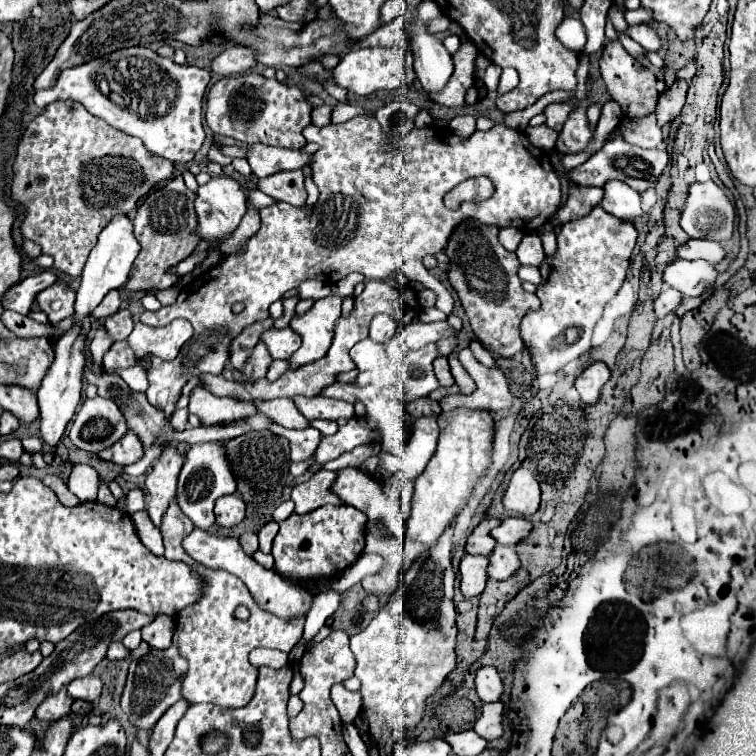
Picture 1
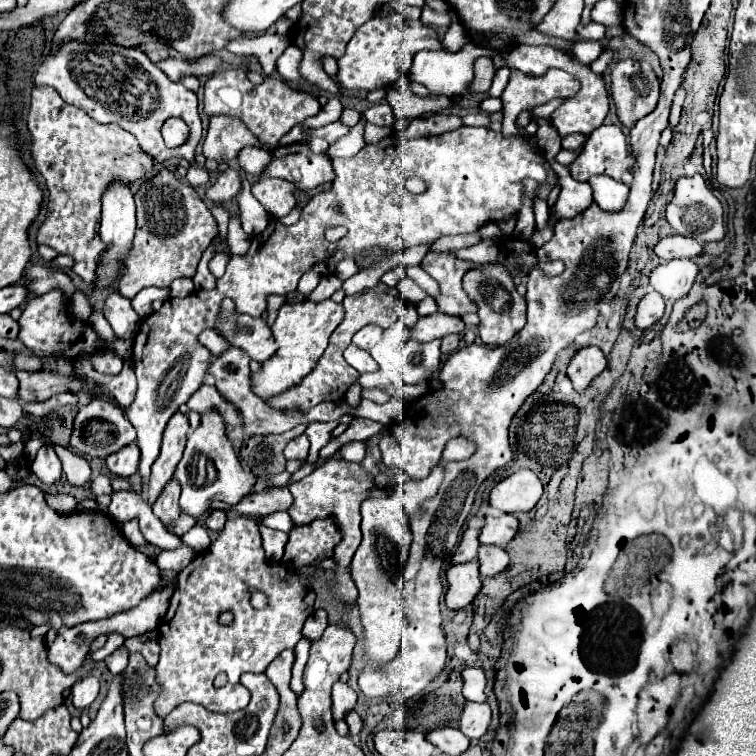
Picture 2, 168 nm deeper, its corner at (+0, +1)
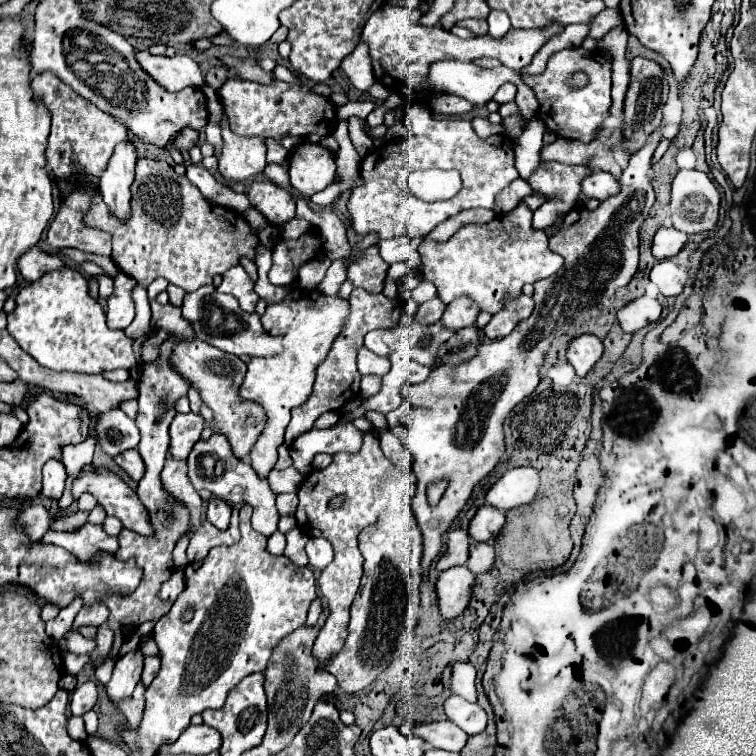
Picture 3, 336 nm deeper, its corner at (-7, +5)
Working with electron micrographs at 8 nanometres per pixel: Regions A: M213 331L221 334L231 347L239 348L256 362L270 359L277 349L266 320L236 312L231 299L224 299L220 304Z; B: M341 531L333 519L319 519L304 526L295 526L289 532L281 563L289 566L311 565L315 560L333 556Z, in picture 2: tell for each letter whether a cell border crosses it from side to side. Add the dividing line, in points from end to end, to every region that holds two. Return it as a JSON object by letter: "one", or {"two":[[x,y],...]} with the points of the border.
{"A":"one","B":"one"}

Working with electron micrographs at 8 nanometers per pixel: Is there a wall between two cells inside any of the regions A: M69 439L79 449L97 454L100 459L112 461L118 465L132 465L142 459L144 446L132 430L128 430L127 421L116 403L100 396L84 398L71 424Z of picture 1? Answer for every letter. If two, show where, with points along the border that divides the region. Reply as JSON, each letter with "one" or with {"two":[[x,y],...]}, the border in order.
{"A":{"two":[[128,431],[112,444],[97,454]]}}

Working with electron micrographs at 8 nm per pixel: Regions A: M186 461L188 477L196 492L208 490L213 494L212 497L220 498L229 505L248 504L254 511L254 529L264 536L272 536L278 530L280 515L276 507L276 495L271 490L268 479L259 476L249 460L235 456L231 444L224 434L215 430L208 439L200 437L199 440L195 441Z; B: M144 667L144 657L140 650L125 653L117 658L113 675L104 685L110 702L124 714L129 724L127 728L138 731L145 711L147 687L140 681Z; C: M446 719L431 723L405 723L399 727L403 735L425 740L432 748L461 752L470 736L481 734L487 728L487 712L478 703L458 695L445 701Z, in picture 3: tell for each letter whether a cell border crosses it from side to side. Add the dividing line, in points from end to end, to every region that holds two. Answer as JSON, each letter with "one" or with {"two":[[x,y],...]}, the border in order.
{"A":"one","B":{"two":[[140,681],[130,697],[123,699],[116,705]]},"C":{"two":[[446,719],[450,719],[469,736]]}}

